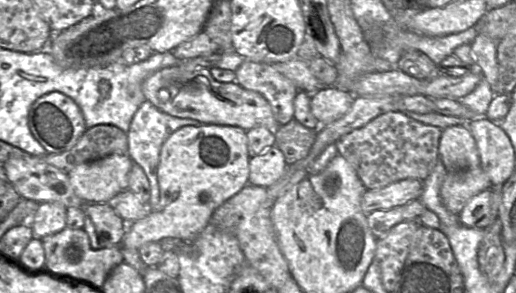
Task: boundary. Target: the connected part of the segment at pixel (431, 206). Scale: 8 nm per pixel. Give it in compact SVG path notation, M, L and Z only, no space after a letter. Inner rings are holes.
M438 150L438 160L435 168L431 172L431 174L423 180L423 192L419 198L419 200L424 204L425 208L434 212L440 220L441 224L445 224L447 226L459 226L459 215L452 214L449 212L442 203L441 196L440 196L440 187L443 181L444 176L446 175L447 171L441 161L439 160L439 150Z

